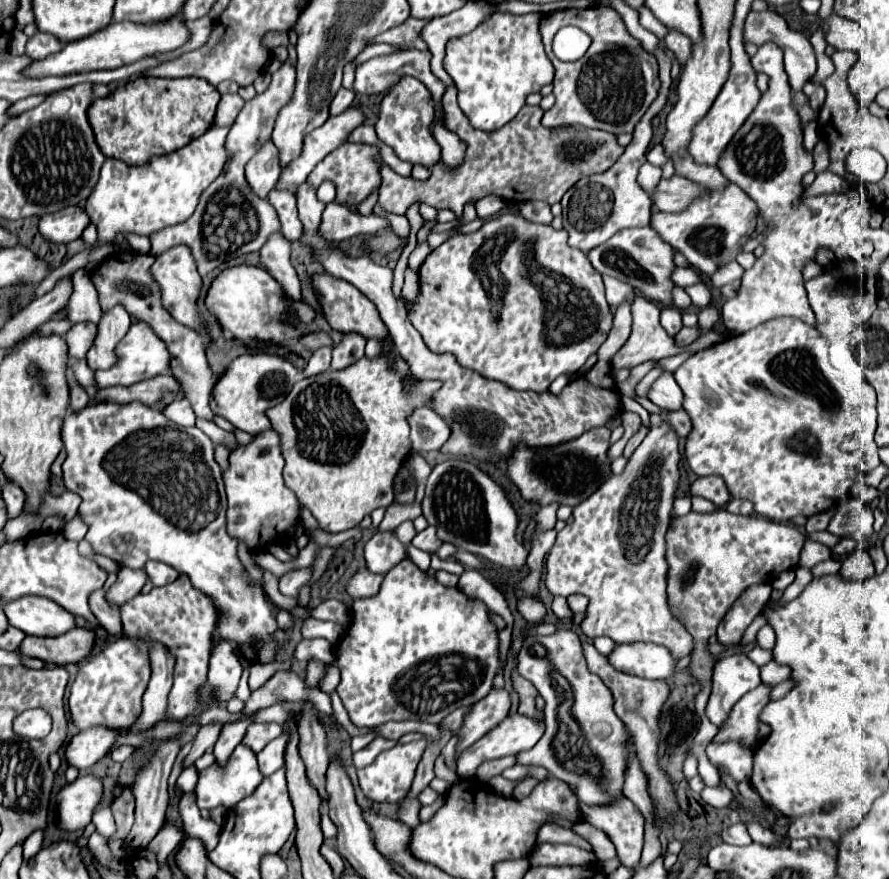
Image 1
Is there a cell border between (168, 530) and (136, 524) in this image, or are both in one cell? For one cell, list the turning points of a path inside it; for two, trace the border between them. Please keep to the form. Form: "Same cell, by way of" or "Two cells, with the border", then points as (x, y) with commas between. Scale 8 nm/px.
Same cell, by way of (152, 520)

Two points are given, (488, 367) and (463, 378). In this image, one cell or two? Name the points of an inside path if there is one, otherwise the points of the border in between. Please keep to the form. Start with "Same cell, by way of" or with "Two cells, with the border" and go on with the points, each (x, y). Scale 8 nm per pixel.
Two cells, with the border (452, 353), (457, 358), (459, 365), (465, 366), (465, 369), (472, 369), (474, 372), (479, 373), (479, 375), (487, 379), (500, 381), (508, 387)

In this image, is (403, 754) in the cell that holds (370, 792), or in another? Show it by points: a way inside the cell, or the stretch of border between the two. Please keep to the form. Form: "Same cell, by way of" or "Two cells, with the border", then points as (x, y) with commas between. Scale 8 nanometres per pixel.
Same cell, by way of (388, 791), (391, 783)

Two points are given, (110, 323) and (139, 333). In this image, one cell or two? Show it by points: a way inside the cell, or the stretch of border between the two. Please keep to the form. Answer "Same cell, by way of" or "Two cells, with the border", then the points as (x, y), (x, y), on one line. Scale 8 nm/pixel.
Two cells, with the border (94, 372), (111, 369), (117, 363), (117, 347), (129, 332), (133, 321)

